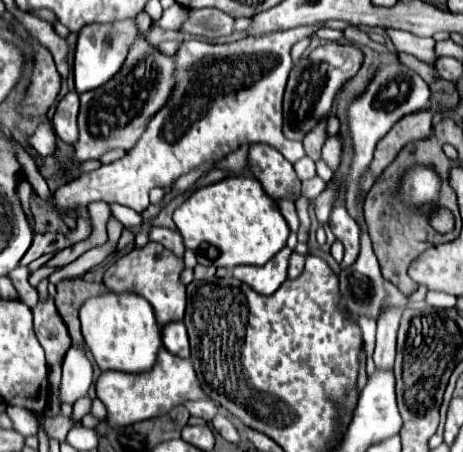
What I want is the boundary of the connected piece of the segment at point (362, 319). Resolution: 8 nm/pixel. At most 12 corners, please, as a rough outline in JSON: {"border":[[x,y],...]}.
{"border":[[357,317],[363,329],[365,353],[373,355],[375,347],[375,319]]}

